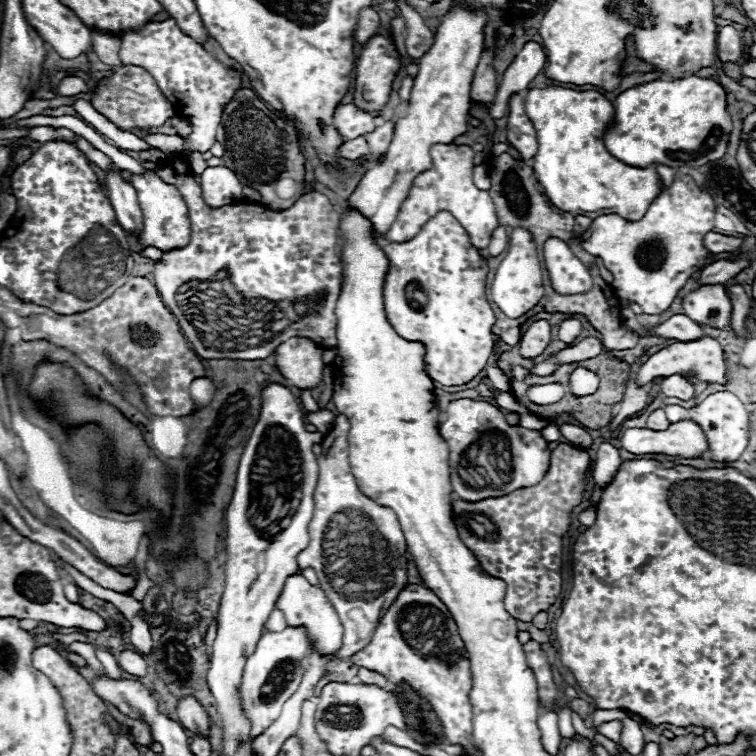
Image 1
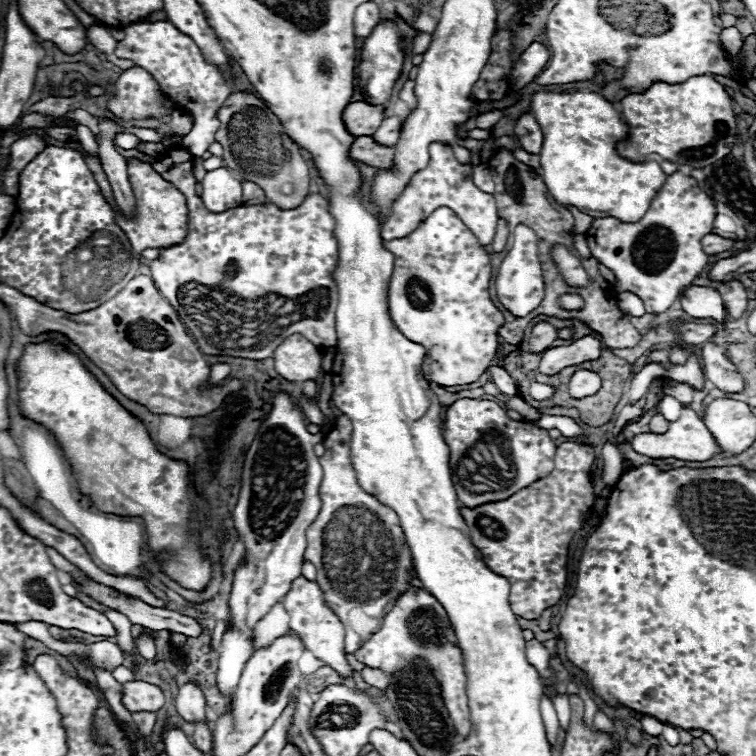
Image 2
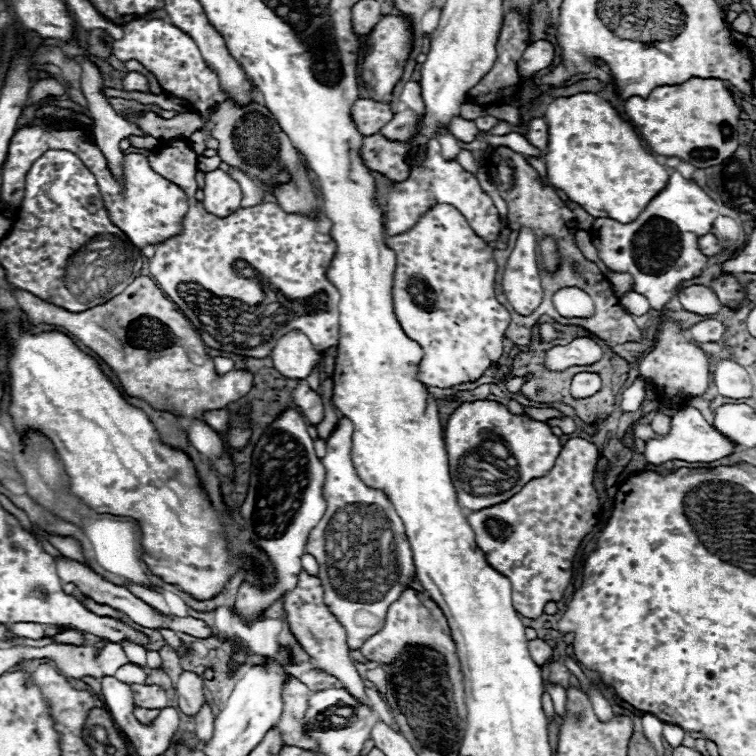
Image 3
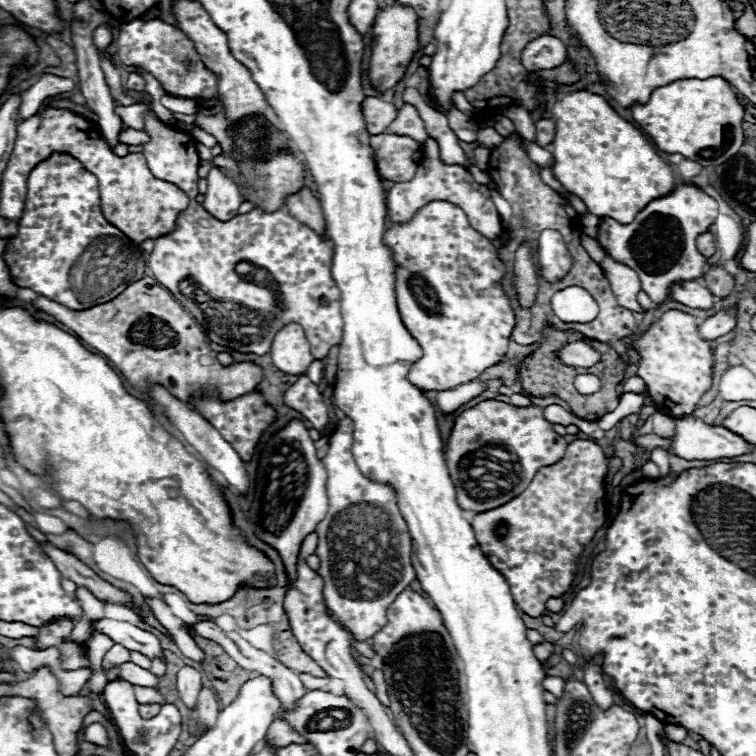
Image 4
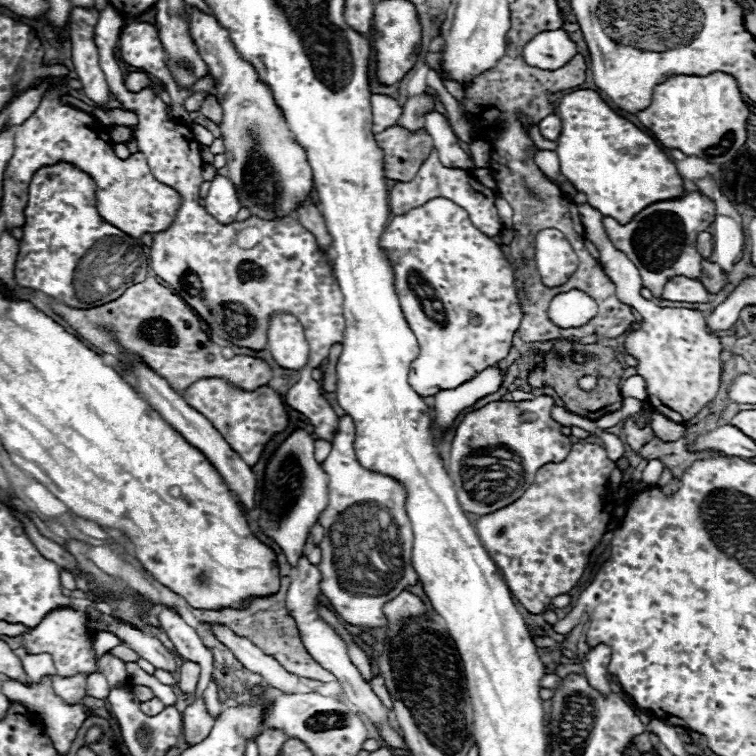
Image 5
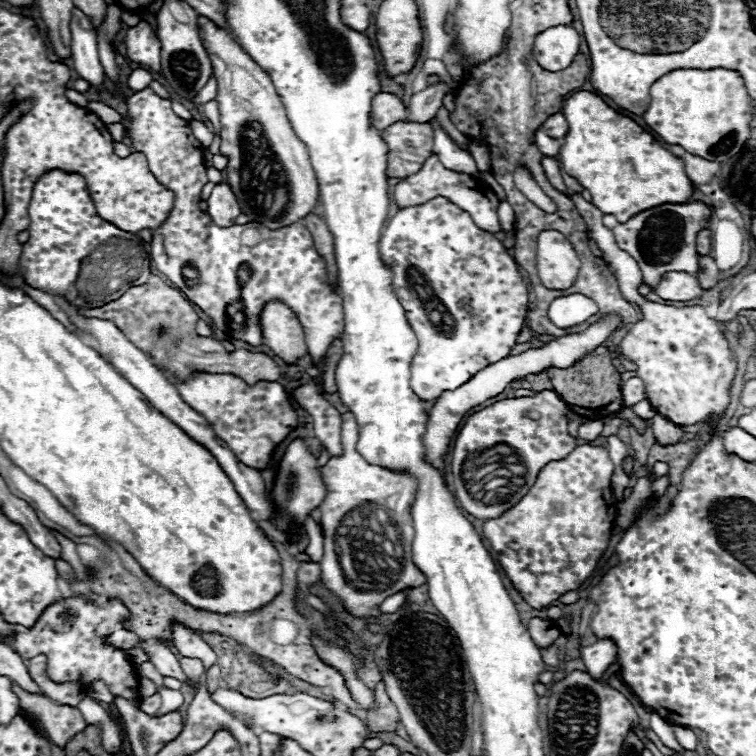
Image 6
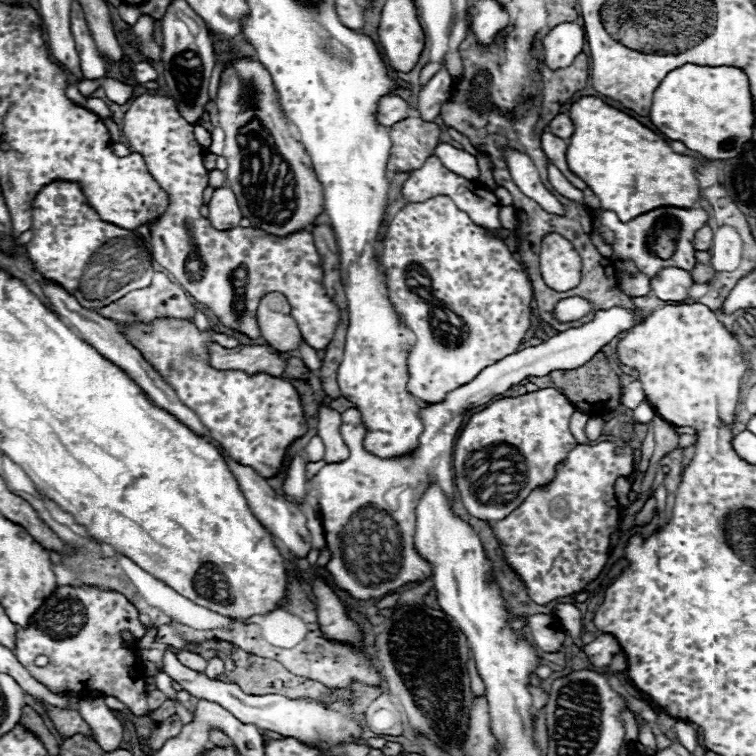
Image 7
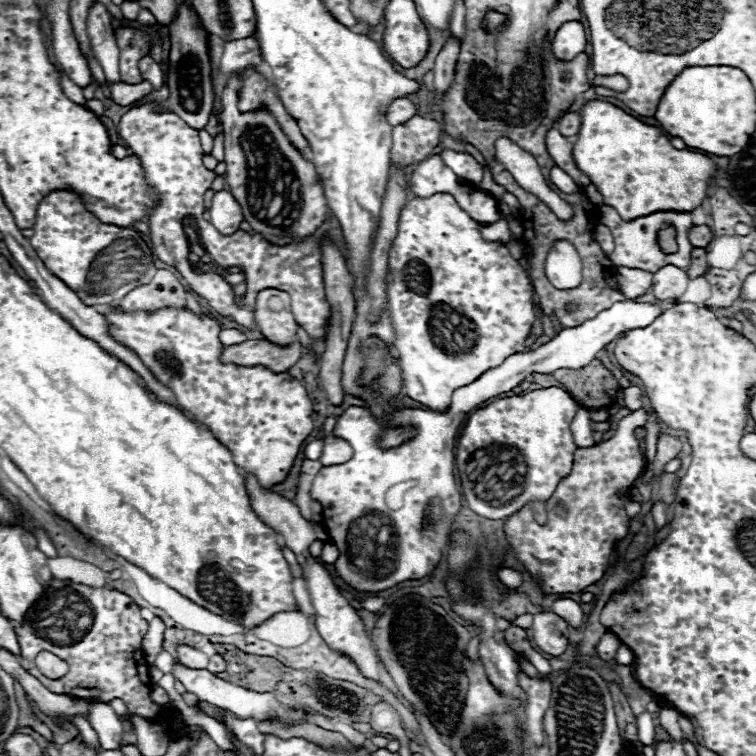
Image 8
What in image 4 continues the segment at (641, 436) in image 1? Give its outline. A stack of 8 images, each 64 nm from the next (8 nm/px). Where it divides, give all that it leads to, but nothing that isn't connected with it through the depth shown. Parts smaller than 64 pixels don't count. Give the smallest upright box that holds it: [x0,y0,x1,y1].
[650,414,754,477]

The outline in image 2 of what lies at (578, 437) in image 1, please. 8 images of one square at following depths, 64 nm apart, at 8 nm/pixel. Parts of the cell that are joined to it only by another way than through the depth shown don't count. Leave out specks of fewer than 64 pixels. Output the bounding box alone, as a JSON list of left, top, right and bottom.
[542,414,582,438]

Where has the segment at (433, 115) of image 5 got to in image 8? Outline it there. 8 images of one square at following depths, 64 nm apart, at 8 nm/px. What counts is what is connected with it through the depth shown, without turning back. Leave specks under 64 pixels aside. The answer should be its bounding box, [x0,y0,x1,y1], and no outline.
[440,150,484,186]

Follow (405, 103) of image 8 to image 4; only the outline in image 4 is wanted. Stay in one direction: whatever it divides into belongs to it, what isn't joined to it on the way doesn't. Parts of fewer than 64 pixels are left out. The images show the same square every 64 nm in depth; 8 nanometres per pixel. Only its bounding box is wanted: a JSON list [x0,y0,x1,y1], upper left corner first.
[362,96,398,134]

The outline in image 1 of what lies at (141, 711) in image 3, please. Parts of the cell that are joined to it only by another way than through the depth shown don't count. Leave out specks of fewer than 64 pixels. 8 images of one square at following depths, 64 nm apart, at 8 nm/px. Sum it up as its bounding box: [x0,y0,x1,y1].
[130,720,152,746]

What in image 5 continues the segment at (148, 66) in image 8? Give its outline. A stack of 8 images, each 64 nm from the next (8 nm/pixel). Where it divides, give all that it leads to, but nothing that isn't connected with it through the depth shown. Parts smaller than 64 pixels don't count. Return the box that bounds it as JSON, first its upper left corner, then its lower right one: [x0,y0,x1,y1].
[126,70,150,92]

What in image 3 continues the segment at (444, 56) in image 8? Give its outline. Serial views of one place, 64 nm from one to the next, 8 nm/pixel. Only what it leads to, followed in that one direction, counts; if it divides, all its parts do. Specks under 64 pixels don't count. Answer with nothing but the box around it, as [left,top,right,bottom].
[380,108,418,142]

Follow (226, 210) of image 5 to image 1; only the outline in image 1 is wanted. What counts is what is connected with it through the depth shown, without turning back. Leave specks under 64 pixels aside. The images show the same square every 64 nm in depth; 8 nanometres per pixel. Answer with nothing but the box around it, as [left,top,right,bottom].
[200,166,242,208]

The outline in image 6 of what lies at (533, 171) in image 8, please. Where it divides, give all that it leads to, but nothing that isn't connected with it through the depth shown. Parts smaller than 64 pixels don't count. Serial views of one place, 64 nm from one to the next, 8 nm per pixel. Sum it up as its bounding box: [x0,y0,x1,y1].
[514,166,556,212]

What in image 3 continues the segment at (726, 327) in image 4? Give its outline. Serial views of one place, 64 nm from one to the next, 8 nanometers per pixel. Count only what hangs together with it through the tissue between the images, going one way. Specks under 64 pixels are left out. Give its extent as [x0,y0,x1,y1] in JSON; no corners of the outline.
[690,320,726,342]

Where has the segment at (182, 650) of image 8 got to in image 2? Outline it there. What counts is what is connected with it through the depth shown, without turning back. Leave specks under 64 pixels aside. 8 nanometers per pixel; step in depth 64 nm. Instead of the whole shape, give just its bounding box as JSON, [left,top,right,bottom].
[176,682,206,722]

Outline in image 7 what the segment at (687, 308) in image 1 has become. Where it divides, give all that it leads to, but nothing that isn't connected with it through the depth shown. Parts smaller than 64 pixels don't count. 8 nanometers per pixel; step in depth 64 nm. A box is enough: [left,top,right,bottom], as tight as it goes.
[650,268,694,302]

